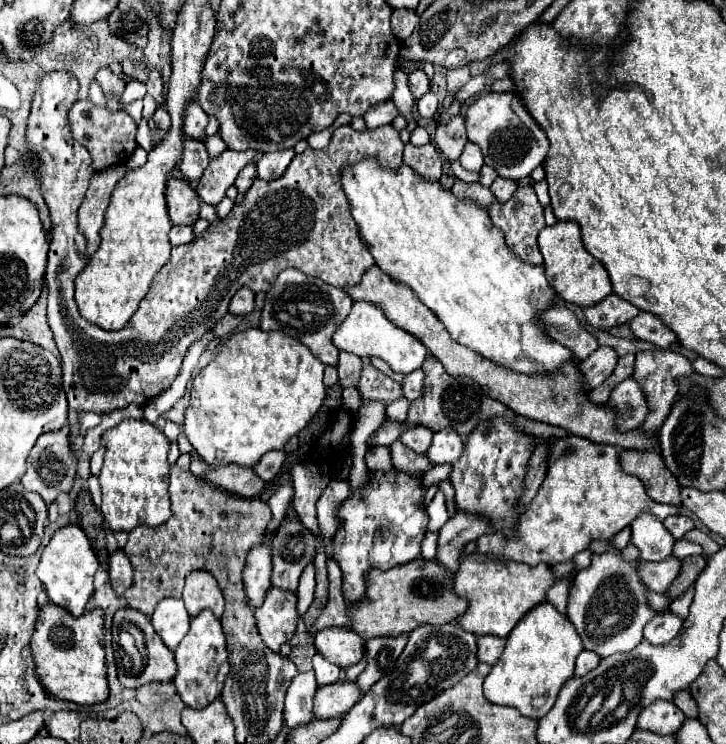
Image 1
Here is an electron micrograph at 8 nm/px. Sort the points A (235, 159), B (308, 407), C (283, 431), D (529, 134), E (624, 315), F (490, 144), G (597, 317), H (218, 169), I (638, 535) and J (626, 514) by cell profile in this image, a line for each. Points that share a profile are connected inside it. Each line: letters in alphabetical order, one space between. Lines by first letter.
A H
B C
D F
E G
I
J

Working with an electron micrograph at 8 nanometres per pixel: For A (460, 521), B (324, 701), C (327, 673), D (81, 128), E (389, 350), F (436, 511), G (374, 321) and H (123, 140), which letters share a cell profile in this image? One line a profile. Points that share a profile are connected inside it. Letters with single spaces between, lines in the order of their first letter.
A
B
C
D H
E G
F

